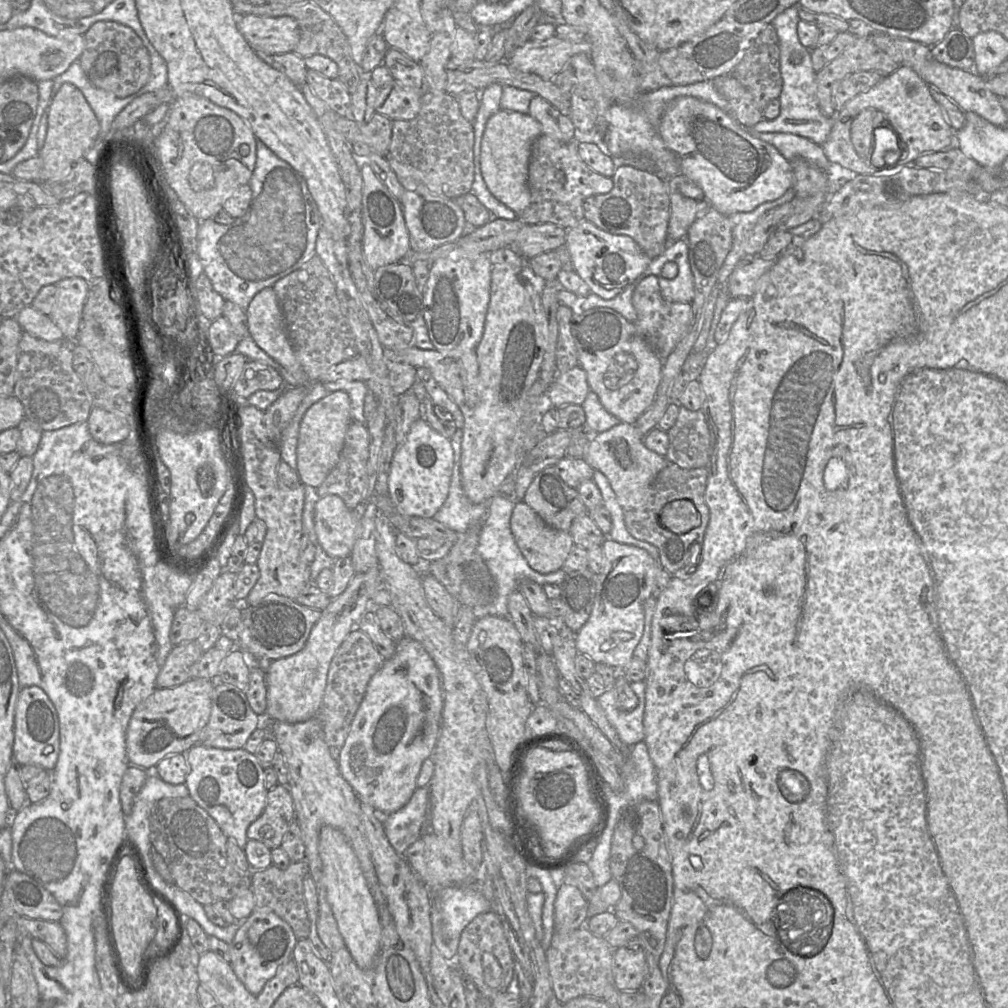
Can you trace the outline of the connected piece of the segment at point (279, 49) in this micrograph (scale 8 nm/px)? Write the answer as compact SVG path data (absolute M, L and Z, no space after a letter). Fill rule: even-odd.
M238 16L237 28L255 51L267 54L292 52L300 39L298 22L290 16Z

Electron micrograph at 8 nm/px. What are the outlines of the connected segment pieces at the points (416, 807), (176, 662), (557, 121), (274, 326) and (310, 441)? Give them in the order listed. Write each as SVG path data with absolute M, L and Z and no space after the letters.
M418 787L404 807L385 817L385 832L396 853L404 856L425 831L430 831L428 814L429 789Z
M195 641L182 643L173 646L170 653L168 654L164 665L159 671L156 678L157 688L172 688L183 684L192 678L194 666L198 663L202 657L204 651L199 647Z
M539 96L531 99L528 115L541 124L543 134L548 134L562 142L572 142L575 126L568 115L563 115L547 100Z
M267 287L258 292L245 313L249 337L287 370L299 370L300 364L273 288Z
M338 390L329 392L305 412L299 427L295 467L302 485L317 488L337 464L346 431L352 422L350 410L348 393Z

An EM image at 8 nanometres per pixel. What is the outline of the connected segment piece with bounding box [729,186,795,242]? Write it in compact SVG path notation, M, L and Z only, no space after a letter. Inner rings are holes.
M792 186L776 200L763 203L752 211L739 212L729 216L732 226L732 238L738 238L738 240L747 242L750 237L750 232L764 213L791 201L794 197L795 189Z

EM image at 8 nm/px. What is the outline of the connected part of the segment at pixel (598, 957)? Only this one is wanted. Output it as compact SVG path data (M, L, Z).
M585 926L566 934L554 932L545 955L553 997L560 1003L585 996L616 997L611 969L614 949L604 938L592 934Z

